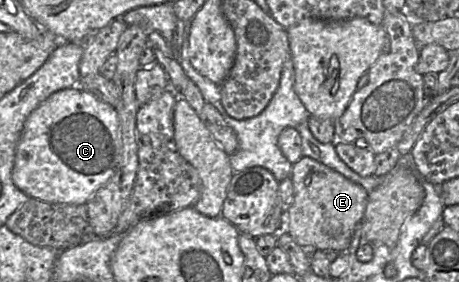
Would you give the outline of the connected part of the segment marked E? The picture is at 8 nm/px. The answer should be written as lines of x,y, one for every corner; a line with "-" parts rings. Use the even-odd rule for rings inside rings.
308,156
293,164
291,178
293,201
286,212
284,229
307,250
347,252
355,229
364,217
368,201
365,188

